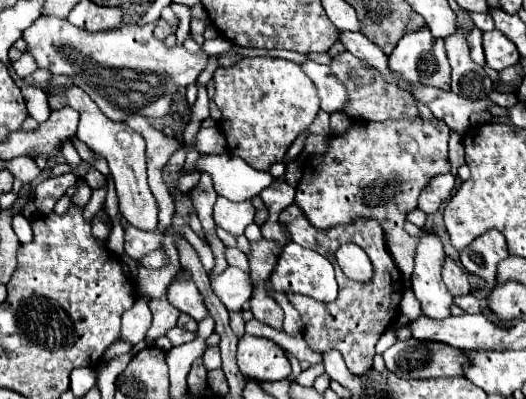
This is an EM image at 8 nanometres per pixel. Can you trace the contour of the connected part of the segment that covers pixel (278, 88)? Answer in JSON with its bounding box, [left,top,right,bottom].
[213,57,321,171]

